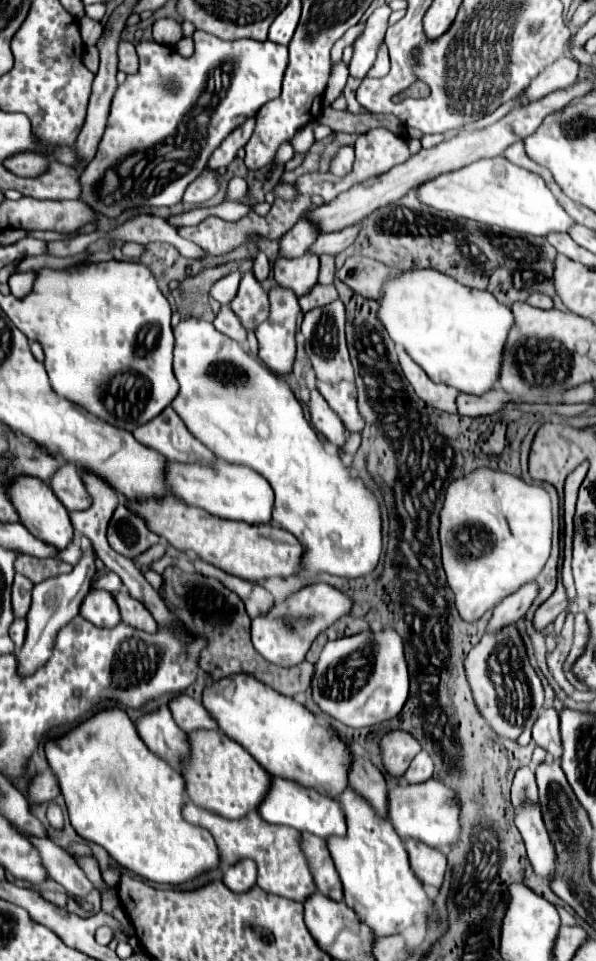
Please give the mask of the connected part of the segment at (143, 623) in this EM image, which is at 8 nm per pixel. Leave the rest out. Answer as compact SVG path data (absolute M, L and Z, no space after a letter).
M126 590L116 592L116 594L114 594L114 600L116 600L118 608L120 608L120 618L122 618L124 624L134 626L134 628L144 630L144 632L156 632L158 624L156 624L156 620L150 616L148 608L146 608L142 602L138 602L136 598L132 598Z

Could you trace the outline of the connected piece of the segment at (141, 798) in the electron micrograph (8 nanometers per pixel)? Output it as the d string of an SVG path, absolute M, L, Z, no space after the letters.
M112 706L112 708L104 708L100 710L98 714L94 714L92 718L84 720L82 724L78 724L76 728L72 728L68 734L64 734L62 738L56 740L48 740L46 746L44 746L44 752L46 752L46 758L48 758L48 764L52 768L52 772L58 776L58 786L60 786L60 792L64 796L64 802L66 802L66 808L68 808L68 816L70 816L70 822L74 826L74 830L84 838L84 840L90 840L90 842L96 842L100 844L102 848L108 850L108 854L122 866L122 868L128 868L130 872L146 878L146 880L152 880L152 882L160 882L160 884L182 884L214 866L218 866L220 862L220 854L218 854L218 848L214 844L214 838L210 836L208 830L200 828L200 826L194 826L190 822L186 822L182 818L182 804L186 800L186 790L184 790L184 778L182 774L170 766L166 760L162 760L160 756L156 756L144 742L142 738L138 736L136 732L136 726L134 722L128 718L128 714L120 708L120 706Z

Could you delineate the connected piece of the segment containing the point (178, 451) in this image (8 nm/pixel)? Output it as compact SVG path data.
M170 406L150 420L150 424L142 424L142 428L136 428L132 434L140 444L154 448L164 458L174 462L208 464L214 460L214 454L190 434L186 424Z

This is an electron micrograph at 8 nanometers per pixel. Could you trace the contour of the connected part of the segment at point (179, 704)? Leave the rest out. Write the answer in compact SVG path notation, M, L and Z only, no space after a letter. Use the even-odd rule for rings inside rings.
M186 694L174 696L168 706L172 710L172 716L174 716L178 728L182 728L184 732L192 732L198 728L204 728L204 730L218 728L216 722L212 720L212 716L206 712L206 708Z

